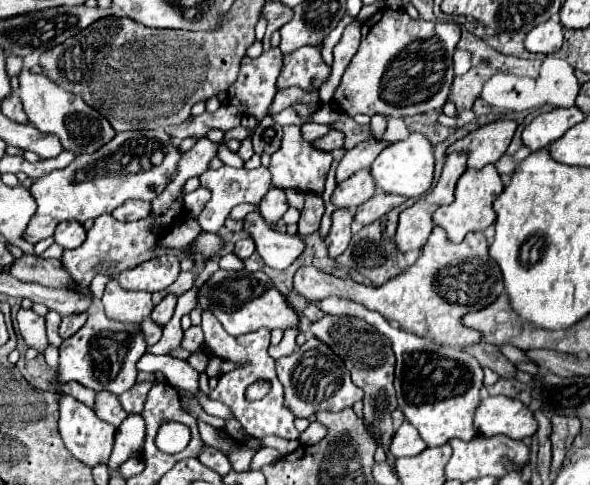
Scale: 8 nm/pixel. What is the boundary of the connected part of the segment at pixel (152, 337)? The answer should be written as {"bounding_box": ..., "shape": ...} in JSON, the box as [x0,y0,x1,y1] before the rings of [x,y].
{"bounding_box":[140,318,162,346],"shape":[[[150,318],[140,324],[140,330],[144,330],[146,346],[154,346],[160,340],[160,336],[162,336],[162,328],[158,324],[154,324]]]}

